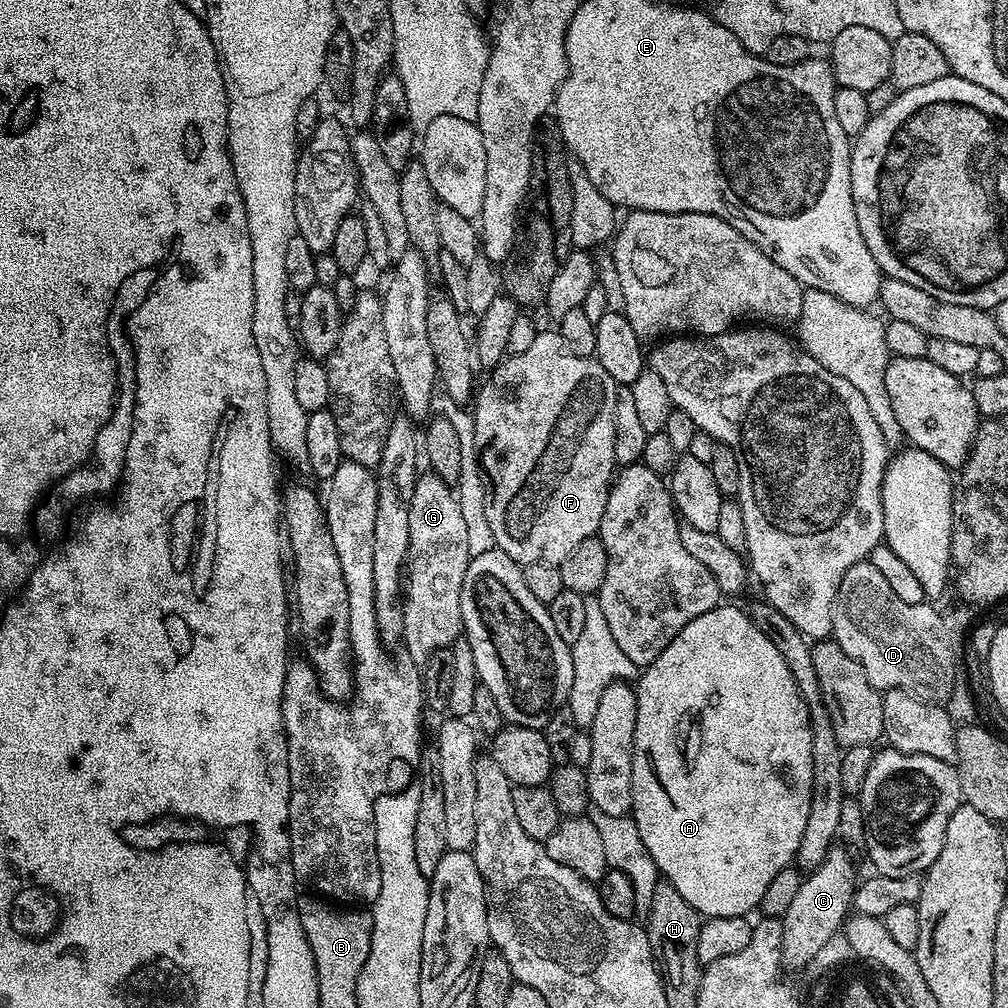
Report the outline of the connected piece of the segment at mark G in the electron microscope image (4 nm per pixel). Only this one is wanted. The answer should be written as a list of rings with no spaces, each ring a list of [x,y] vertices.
[[[431,474],[421,475],[414,486],[414,502],[410,502],[410,550],[406,565],[406,595],[404,601],[404,639],[407,659],[417,666],[428,663],[438,650],[451,648],[462,635],[462,578],[466,578],[469,562],[466,546],[466,525],[453,485]]]

